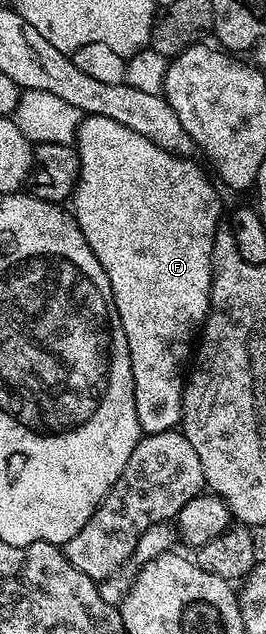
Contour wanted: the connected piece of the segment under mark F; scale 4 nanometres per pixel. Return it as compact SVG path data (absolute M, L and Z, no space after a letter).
M94 114L87 115L81 121L79 130L76 131L74 145L76 155L80 158L80 175L70 199L70 210L75 217L78 228L82 228L82 236L86 236L86 244L90 244L90 252L94 252L94 256L98 256L98 264L102 264L102 272L106 272L106 280L110 280L110 292L114 296L114 304L118 308L118 316L122 320L122 328L126 332L126 344L130 348L130 368L134 372L134 400L138 408L138 424L144 434L175 430L180 426L186 367L194 354L194 339L197 337L198 327L208 317L208 309L210 308L212 253L214 252L216 231L222 226L222 222L220 222L220 194L212 187L213 179L211 177L208 179L192 163L192 160L163 150L154 140L150 140L142 132L128 128L126 124L120 124L118 120L110 120L106 116Z

